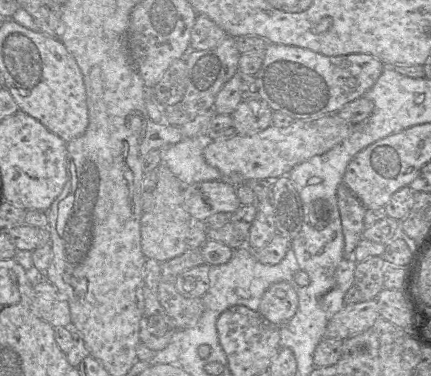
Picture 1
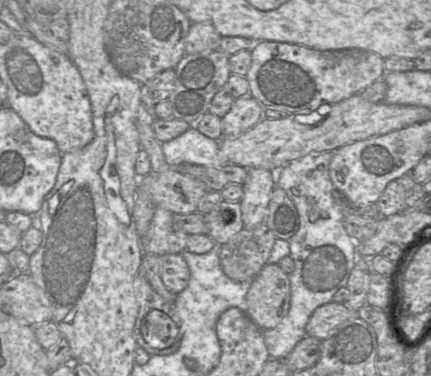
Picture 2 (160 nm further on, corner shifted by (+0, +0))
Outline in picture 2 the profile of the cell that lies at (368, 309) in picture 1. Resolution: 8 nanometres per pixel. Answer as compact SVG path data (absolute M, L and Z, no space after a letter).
M330 302L323 304L315 309L308 320L305 327L306 336L322 341L343 322L356 317L357 312L343 303Z

